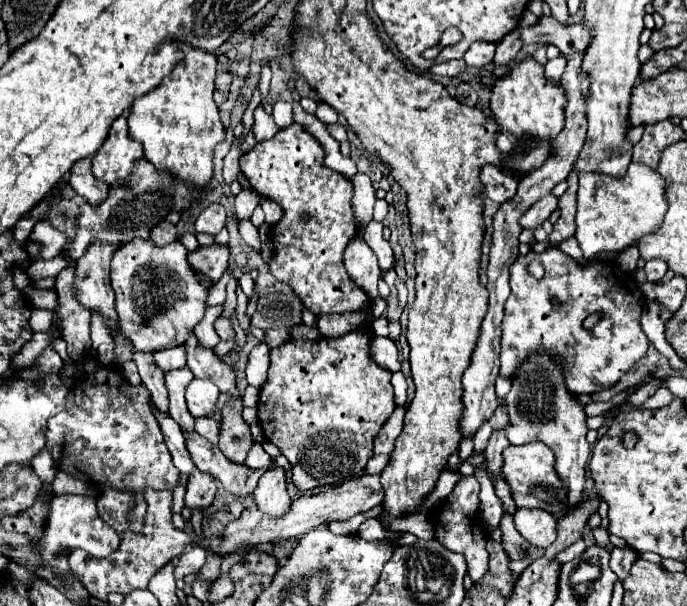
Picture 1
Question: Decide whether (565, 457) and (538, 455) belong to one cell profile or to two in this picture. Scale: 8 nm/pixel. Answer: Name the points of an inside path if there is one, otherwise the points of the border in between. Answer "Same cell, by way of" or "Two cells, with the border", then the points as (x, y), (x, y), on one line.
Two cells, with the border (511, 444), (520, 446), (527, 442), (542, 442), (554, 452), (554, 469), (565, 485), (567, 501), (564, 510), (555, 516)

